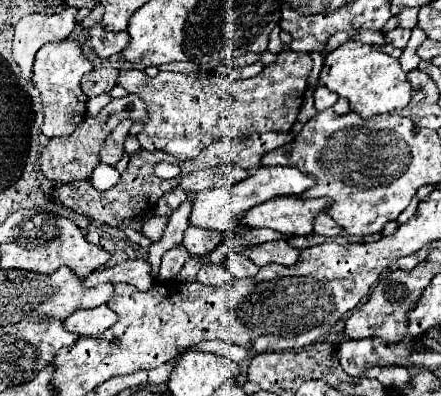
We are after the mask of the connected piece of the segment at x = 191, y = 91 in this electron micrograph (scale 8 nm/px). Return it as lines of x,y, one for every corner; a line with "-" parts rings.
283,50
275,64
265,66
259,76
249,80
235,80
231,76
199,80
177,72
159,72
155,78
149,78
141,70
121,70
117,84
145,102
147,120
137,134
141,148
155,148
177,160
191,160
221,138
249,136
253,132
289,132
303,104
311,66
313,60
307,52

